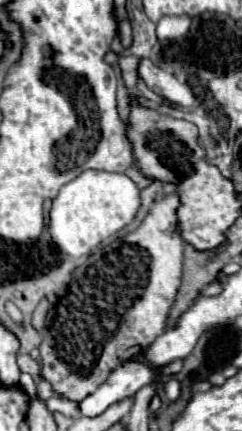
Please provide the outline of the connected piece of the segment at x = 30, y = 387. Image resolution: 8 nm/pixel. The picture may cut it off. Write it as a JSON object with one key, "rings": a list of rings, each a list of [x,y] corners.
{"rings":[[[21,374],[21,390],[29,396],[29,400],[37,400],[37,384],[33,382],[33,378],[29,374]]]}

